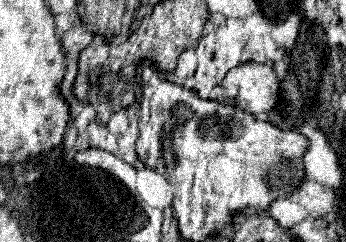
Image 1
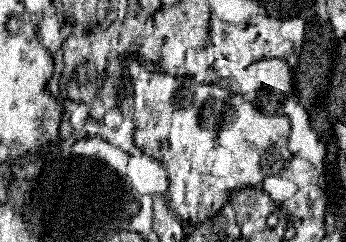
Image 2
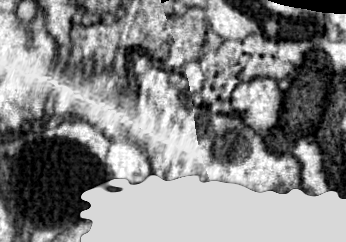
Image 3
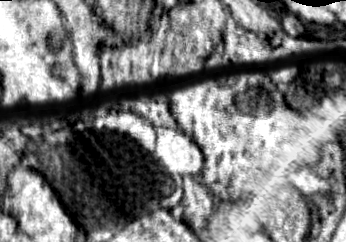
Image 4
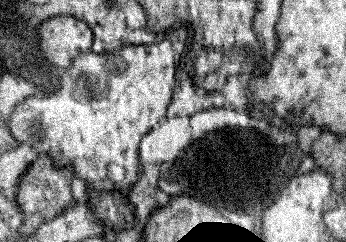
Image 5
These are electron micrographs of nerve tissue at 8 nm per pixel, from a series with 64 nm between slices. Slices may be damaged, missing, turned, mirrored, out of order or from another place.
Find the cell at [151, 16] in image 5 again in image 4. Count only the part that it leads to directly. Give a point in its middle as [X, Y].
[192, 31]

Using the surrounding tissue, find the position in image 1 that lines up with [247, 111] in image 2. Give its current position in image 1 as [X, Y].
[257, 127]

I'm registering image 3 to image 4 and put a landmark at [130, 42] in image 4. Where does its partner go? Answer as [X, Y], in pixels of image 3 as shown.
[100, 18]

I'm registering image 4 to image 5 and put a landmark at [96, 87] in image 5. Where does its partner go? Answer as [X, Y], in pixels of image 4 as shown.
[247, 100]

